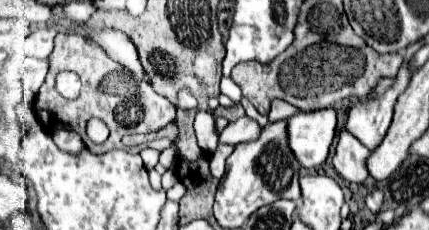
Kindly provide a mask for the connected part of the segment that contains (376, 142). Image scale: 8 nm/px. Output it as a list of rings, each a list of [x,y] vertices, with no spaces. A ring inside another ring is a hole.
[[[406,64],[398,70],[396,76],[396,84],[380,98],[368,102],[368,104],[352,104],[350,112],[348,112],[348,122],[346,122],[346,130],[350,134],[354,134],[370,152],[376,150],[376,146],[380,146],[380,142],[384,140],[390,122],[392,122],[392,112],[394,112],[394,102],[396,98],[406,90],[408,78],[412,74],[406,70]]]

